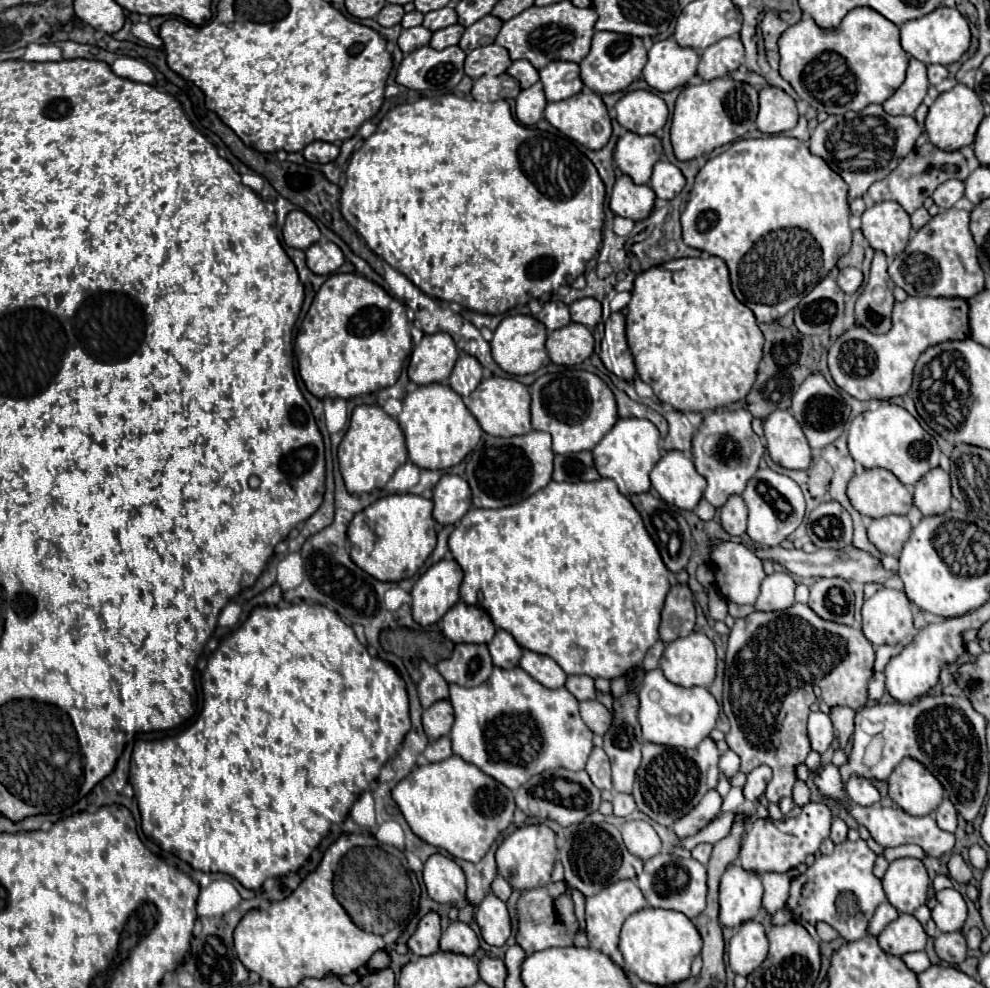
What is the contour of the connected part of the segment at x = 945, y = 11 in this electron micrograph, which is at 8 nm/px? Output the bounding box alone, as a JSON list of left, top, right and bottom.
[901,6,971,66]

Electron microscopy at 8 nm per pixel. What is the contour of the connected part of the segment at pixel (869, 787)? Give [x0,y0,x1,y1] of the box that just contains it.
[845,776,881,806]

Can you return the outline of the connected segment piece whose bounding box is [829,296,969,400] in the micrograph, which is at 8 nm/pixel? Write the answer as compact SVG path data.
M909 296L905 302L895 302L893 308L893 328L883 334L875 336L869 330L861 326L853 326L843 336L835 340L835 344L829 348L829 370L839 388L843 388L847 394L851 394L857 400L889 400L895 396L907 394L913 380L913 368L923 350L929 346L935 346L945 340L965 340L969 336L969 324L967 324L967 302L961 298L913 298Z

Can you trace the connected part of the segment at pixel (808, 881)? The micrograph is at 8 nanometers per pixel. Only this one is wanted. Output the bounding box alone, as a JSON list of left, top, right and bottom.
[785,840,885,940]

